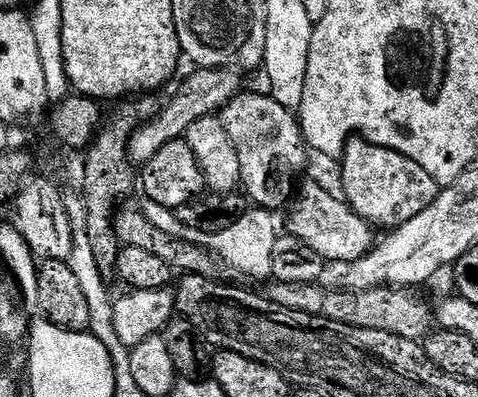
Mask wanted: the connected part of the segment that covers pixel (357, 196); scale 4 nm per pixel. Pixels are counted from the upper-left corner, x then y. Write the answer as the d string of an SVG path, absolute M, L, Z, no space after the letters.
M357 136L351 137L347 142L340 165L342 165L343 190L341 193L344 195L345 201L350 203L351 208L364 221L369 222L375 228L381 228L381 226L397 228L408 224L408 220L412 220L412 216L420 216L420 212L424 212L424 208L428 208L428 204L432 204L438 199L440 189L438 182L432 180L432 176L428 176L428 172L424 172L424 168L420 168L420 164L416 164L416 160L383 146L373 146L372 143Z

